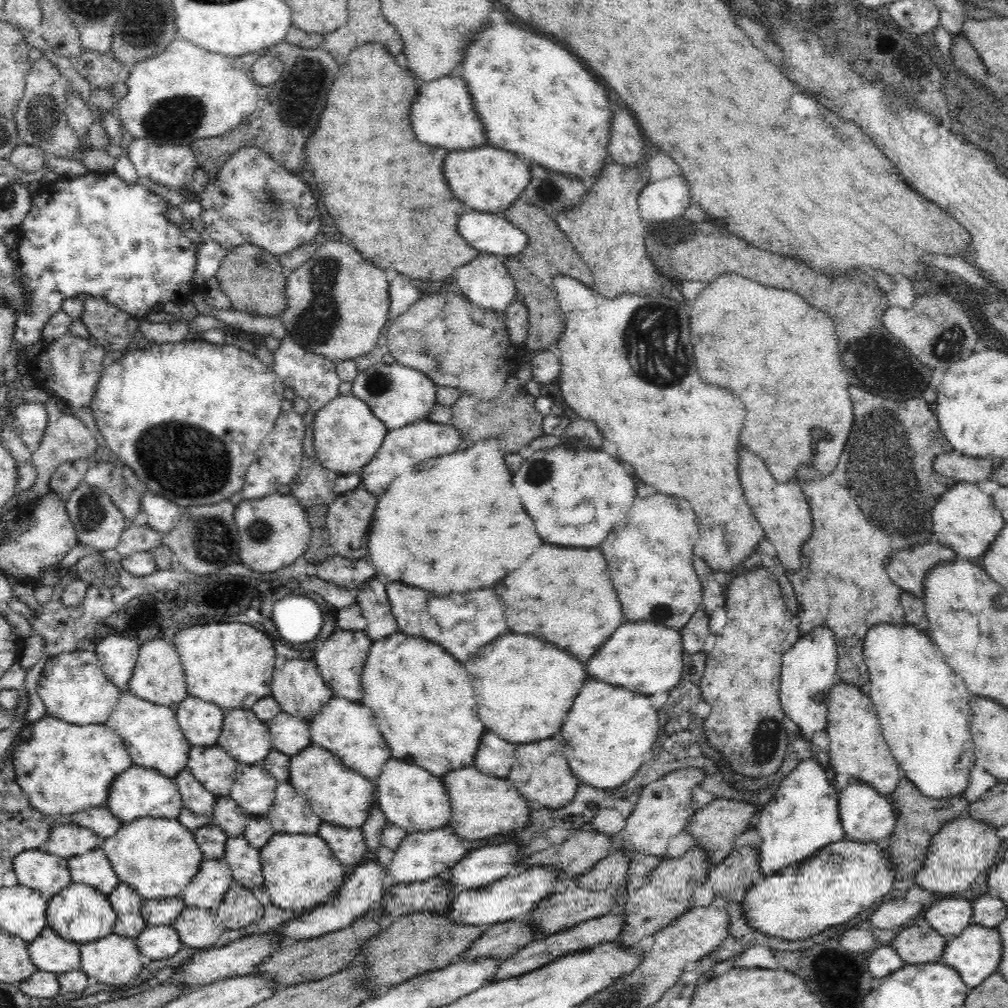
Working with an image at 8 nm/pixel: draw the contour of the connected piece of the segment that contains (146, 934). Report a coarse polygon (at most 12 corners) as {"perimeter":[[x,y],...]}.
{"perimeter":[[172,924],[147,925],[134,939],[152,962],[182,946]]}

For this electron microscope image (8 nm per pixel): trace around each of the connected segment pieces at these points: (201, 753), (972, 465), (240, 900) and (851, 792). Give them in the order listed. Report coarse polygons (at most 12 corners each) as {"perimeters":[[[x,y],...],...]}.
{"perimeters":[[[192,746],[187,768],[216,797],[231,795],[238,762]],[[954,450],[934,457],[936,472],[956,481],[990,478],[992,458]],[[233,881],[215,911],[227,930],[256,922],[262,906]],[[864,781],[838,794],[846,839],[885,843],[896,811]]]}

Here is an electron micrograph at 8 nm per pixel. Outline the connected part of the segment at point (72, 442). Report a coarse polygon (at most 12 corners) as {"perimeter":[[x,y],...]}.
{"perimeter":[[46,403],[48,426],[30,463],[38,478],[17,493],[22,508],[49,492],[63,462],[98,454],[92,432],[74,415]]}

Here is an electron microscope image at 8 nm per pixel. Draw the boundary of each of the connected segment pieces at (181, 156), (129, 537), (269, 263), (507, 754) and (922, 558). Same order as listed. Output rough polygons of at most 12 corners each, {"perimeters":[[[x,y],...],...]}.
{"perimeters":[[[129,138],[138,176],[190,188],[199,168],[191,145]],[[148,524],[122,532],[116,550],[122,557],[153,552],[162,545]],[[251,244],[230,249],[215,274],[235,309],[277,319],[287,265]],[[484,732],[477,770],[506,778],[514,766],[514,744]],[[936,540],[896,551],[886,570],[892,582],[921,599],[925,574],[952,560]]]}

